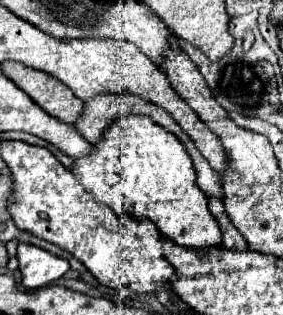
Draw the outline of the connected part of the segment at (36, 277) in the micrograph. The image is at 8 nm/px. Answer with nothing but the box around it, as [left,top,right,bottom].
[17,243,69,289]

